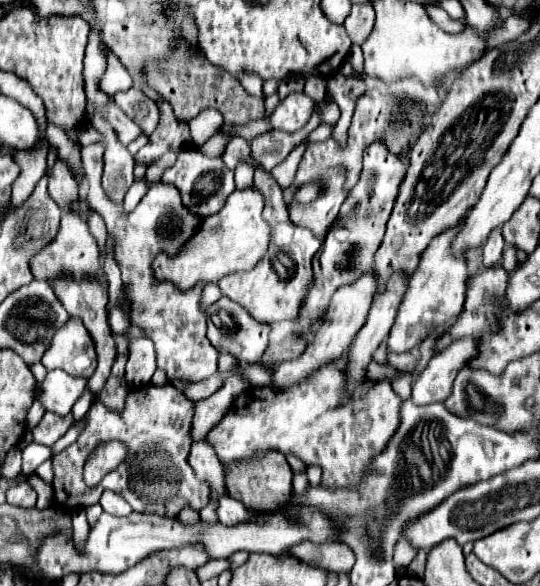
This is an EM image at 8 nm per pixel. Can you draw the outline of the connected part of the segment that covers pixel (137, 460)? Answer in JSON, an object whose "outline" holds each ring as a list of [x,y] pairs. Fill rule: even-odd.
{"outline":[[[148,384],[142,388],[132,388],[126,396],[126,406],[118,414],[106,408],[100,400],[92,404],[86,414],[86,426],[80,432],[78,440],[64,448],[52,458],[54,462],[54,500],[66,506],[92,506],[100,500],[104,490],[114,490],[130,500],[130,506],[136,512],[156,512],[166,516],[178,516],[182,508],[202,510],[210,502],[210,486],[198,480],[194,470],[188,464],[188,454],[192,446],[192,416],[194,402],[188,400],[182,392],[174,390],[172,384]],[[104,440],[118,440],[128,448],[128,458],[118,466],[116,474],[106,476],[98,486],[88,488],[82,480],[82,468],[96,444]]]}

